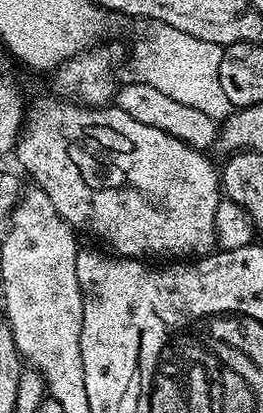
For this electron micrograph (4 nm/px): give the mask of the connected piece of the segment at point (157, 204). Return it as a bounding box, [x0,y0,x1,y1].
[16,97,220,259]

